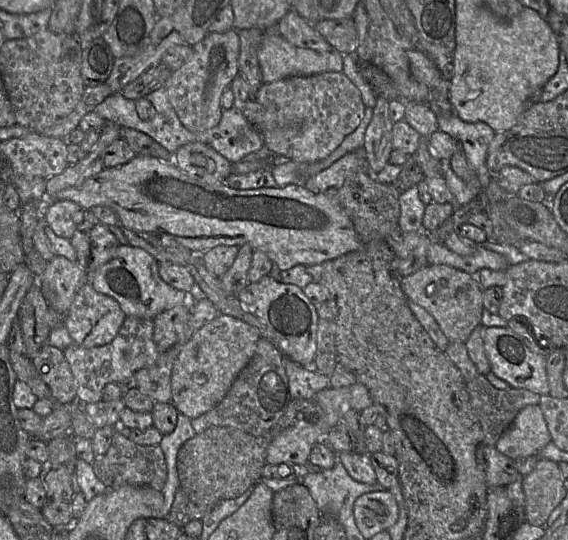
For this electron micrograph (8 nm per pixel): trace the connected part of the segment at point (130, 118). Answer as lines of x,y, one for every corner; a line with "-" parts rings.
115,93
97,105
93,111
106,122
113,122
120,127
135,129
153,137
156,126
164,127
165,122
143,121
137,114
135,102
135,100
125,98
121,93

